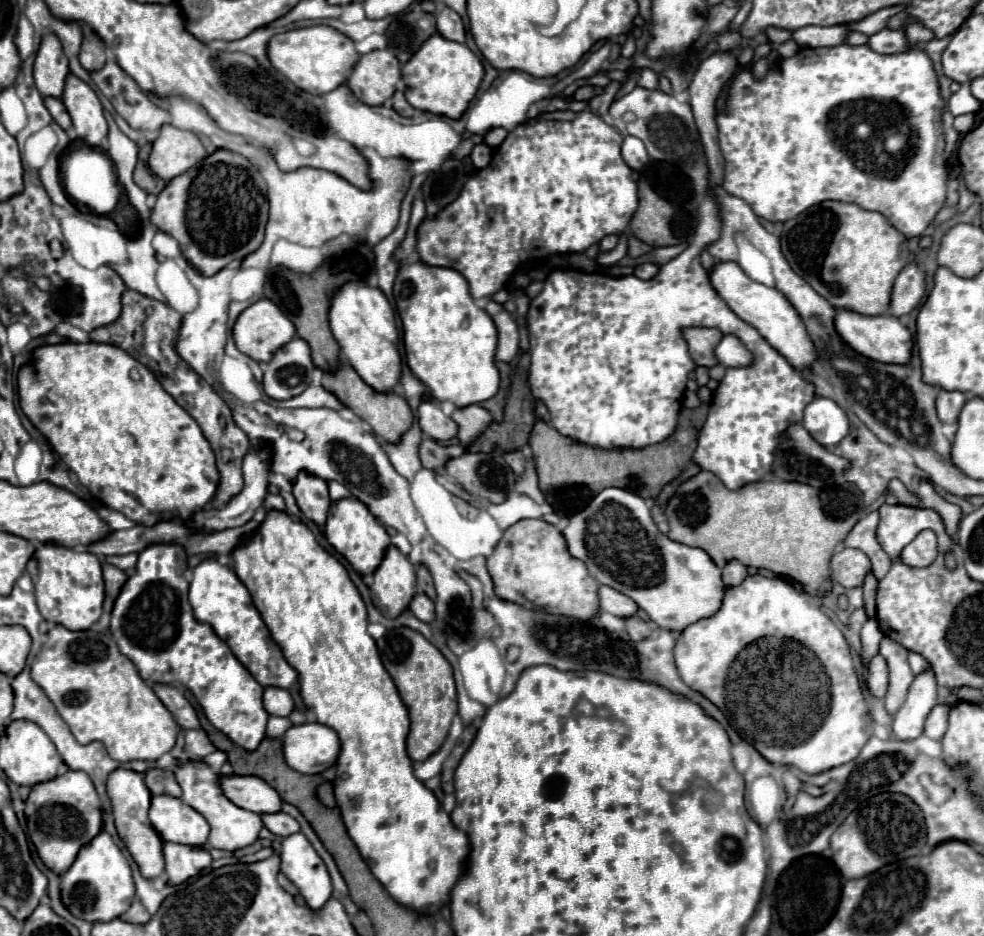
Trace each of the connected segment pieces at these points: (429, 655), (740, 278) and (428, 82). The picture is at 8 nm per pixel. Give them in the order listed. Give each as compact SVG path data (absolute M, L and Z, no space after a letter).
M396 628L386 632L386 636L378 640L378 650L384 668L392 676L410 712L410 734L406 740L408 756L414 762L424 762L444 744L450 722L458 710L452 666L434 644L412 628Z
M716 262L708 276L712 288L728 304L728 308L738 318L754 326L794 368L800 370L814 360L814 346L810 346L810 338L806 338L806 328L802 326L802 320L798 318L798 314L794 314L790 302L786 302L786 298L782 298L776 288L750 280L736 262Z
M434 34L404 64L402 78L406 84L406 90L404 90L406 100L414 108L420 108L438 116L460 118L468 108L470 100L476 96L476 90L484 78L484 66L480 58L466 44L452 42L442 38L440 34Z

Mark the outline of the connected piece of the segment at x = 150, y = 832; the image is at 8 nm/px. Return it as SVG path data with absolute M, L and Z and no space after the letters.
M118 768L108 778L108 796L112 802L112 812L118 828L118 836L126 844L128 852L136 860L140 872L144 878L156 878L164 872L164 856L162 856L162 838L154 830L154 826L148 820L148 808L150 808L150 790L144 784L144 776L134 770Z

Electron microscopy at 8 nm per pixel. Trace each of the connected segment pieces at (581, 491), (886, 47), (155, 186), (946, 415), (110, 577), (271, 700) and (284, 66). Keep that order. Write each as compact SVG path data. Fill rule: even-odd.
M538 420L530 432L528 446L534 452L538 482L546 502L554 508L554 512L572 516L578 510L584 510L596 494L600 494L604 488L610 486L616 488L628 486L630 492L642 494L644 498L656 496L660 488L672 478L676 478L684 470L684 466L692 460L692 454L696 450L696 430L678 426L678 430L670 438L646 448L604 450L604 448L576 444L576 440L562 436L548 422ZM678 440L688 440L688 444L682 446Z
M884 28L868 38L868 46L880 54L894 54L906 50L906 34L902 30Z
M144 144L144 146L140 148L138 166L136 166L136 170L134 170L134 182L136 182L142 190L146 190L148 194L160 194L160 192L164 190L166 182L148 170L150 150L152 150L152 144Z
M940 390L938 398L936 398L936 410L938 410L938 418L946 424L952 424L958 420L958 414L964 406L966 398L962 392L948 392L948 390Z
M104 564L102 570L104 570L104 582L106 582L104 612L110 614L110 610L112 610L112 606L114 606L114 600L118 598L118 594L120 594L120 590L122 590L124 582L128 580L128 576L126 576L126 572L118 570L116 566L106 566L106 564Z
M270 686L270 688L264 690L264 706L266 706L268 714L288 716L294 708L294 702L292 702L292 696L290 696L288 690Z
M310 26L310 28L294 28L282 34L276 34L268 44L268 60L272 66L282 72L296 88L308 94L326 94L336 90L346 82L348 70L358 60L354 50L354 42L338 30L330 30L330 26Z

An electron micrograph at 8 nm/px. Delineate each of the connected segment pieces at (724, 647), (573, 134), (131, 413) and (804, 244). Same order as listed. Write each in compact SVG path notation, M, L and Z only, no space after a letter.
M748 576L742 584L726 590L722 610L714 618L694 622L680 634L674 660L682 680L710 698L724 712L732 728L768 762L796 766L806 774L820 774L852 762L874 734L874 720L866 712L844 634L810 600L818 598L794 590L782 578Z
M584 110L574 120L530 120L526 124L516 126L506 136L506 140L494 150L492 162L466 182L466 186L462 188L460 196L450 206L446 206L442 212L438 212L438 216L426 218L420 224L420 228L418 228L418 244L416 244L416 252L420 256L420 262L424 262L428 266L442 266L442 268L458 270L468 280L472 298L478 300L478 298L492 298L498 290L502 290L508 284L508 280L512 278L512 274L518 270L518 266L524 262L525 264L539 264L540 266L552 254L584 252L586 248L590 248L592 244L600 242L608 234L620 236L628 228L628 222L630 222L630 218L632 218L632 214L634 214L634 210L638 206L638 194L636 194L636 182L632 180L632 170L628 168L628 164L624 162L624 158L620 154L620 144L622 144L624 138L626 136L618 134L618 130L614 130L610 124L606 124L600 116L596 116L590 110Z
M66 342L66 344L56 344L56 346L42 346L34 352L34 364L24 366L18 372L18 396L20 396L22 412L40 430L40 434L50 442L54 452L58 452L58 456L66 464L66 468L78 476L78 482L86 490L90 490L90 494L94 494L94 498L98 498L98 502L102 502L104 506L108 506L112 510L122 512L128 520L134 520L136 524L142 524L142 526L154 526L156 522L160 522L164 518L164 514L170 514L170 516L176 516L186 522L186 520L192 520L196 510L206 508L214 500L214 494L216 494L218 482L220 482L220 474L218 474L218 466L216 466L216 458L214 458L214 450L212 450L210 442L202 434L196 420L182 406L178 406L174 402L174 398L162 388L162 384L156 380L156 376L146 366L142 366L138 360L134 360L130 354L126 354L124 350L118 350L116 346L96 344L96 342L88 342L88 344Z
M822 202L802 212L800 216L784 222L782 228L782 254L786 256L792 270L804 278L822 298L826 298L838 310L852 310L858 314L884 314L890 304L892 284L900 270L908 264L910 252L906 248L906 238L898 234L878 212L862 210L856 204L844 202Z

